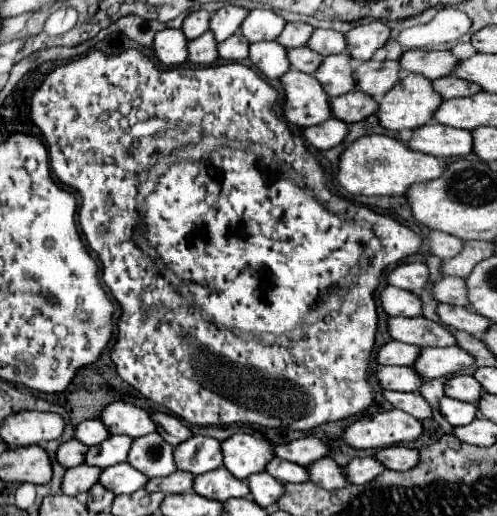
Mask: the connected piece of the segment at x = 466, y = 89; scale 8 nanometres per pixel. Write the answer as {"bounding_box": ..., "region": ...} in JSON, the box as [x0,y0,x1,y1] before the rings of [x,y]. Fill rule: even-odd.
{"bounding_box":[432,75,480,99],"region":[[[454,75],[448,77],[440,77],[432,81],[432,87],[436,93],[442,95],[442,99],[454,99],[454,97],[468,97],[480,91],[480,87],[476,87],[474,83],[464,83],[460,79],[456,79]]]}

